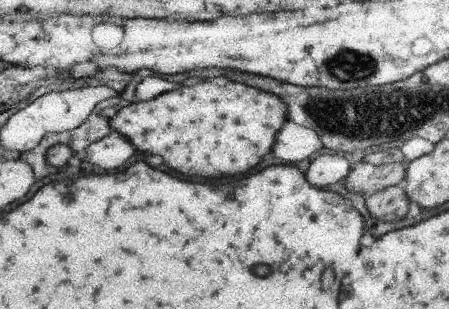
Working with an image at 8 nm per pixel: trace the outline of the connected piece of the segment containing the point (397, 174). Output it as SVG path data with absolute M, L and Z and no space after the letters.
M363 160L353 170L349 170L349 174L345 176L349 192L361 196L363 200L371 198L375 192L403 184L403 178L405 178L403 164L373 166L373 164L367 164Z

